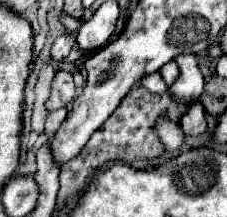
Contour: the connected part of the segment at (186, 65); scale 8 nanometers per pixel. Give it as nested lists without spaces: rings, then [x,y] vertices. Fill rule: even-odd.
[[[178,55],[176,63],[180,67],[180,79],[170,87],[174,101],[178,101],[178,103],[198,101],[198,97],[204,89],[204,77],[198,69],[196,55]]]

